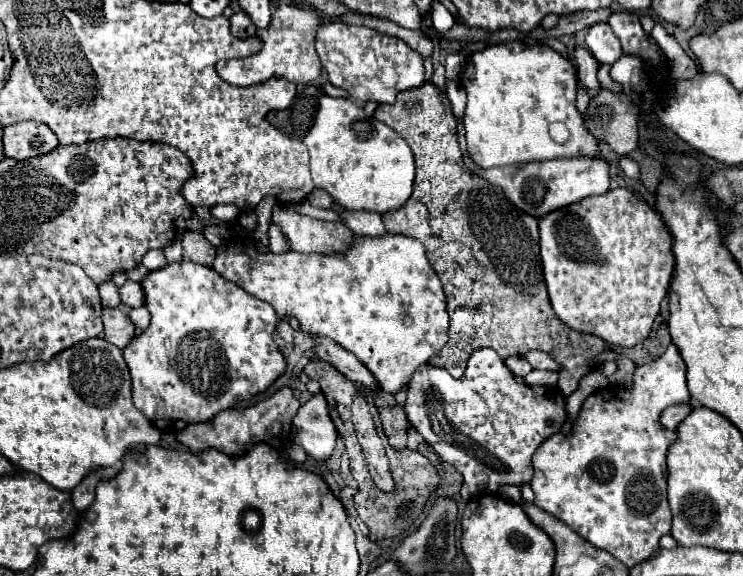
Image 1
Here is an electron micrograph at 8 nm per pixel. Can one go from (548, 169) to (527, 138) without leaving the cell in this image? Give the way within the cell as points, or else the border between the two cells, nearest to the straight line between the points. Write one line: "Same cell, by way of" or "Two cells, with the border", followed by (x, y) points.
Two cells, with the border (468, 152), (470, 159), (473, 159), (477, 166), (484, 169), (570, 158), (578, 155), (586, 157), (598, 157), (600, 155)

